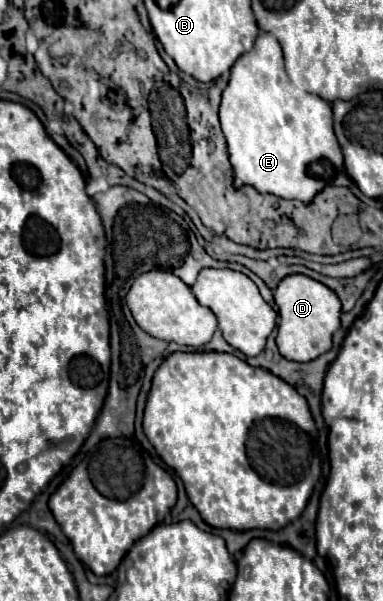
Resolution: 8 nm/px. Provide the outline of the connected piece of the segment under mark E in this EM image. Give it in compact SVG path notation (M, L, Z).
M260 32L254 48L240 56L232 66L232 74L220 102L220 126L228 144L228 156L234 174L234 188L252 186L260 194L274 194L284 200L300 200L310 204L326 186L326 174L338 174L344 168L344 156L335 136L332 104L306 90L304 80L292 80L286 72L284 52L278 40Z

